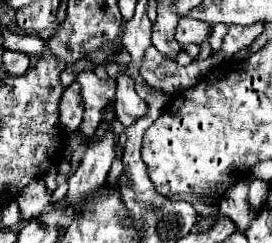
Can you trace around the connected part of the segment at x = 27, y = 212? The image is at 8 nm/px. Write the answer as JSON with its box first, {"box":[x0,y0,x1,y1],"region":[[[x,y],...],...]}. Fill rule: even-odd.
{"box":[18,180,50,222],"region":[[[32,180],[18,196],[18,208],[20,208],[20,220],[26,222],[30,218],[34,218],[36,214],[40,214],[44,208],[48,208],[50,202],[50,194],[46,192],[44,180]]]}

